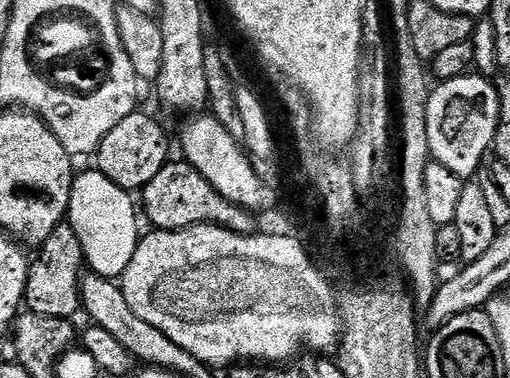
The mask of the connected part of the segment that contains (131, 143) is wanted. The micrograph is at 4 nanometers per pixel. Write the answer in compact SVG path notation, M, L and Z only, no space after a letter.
M134 111L127 115L127 119L123 119L123 123L117 124L112 131L107 131L95 154L96 168L107 175L111 183L130 191L141 191L171 161L169 137L165 134L164 127L155 118L141 112Z

